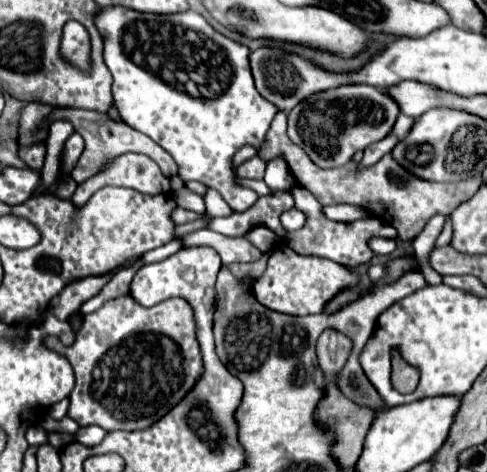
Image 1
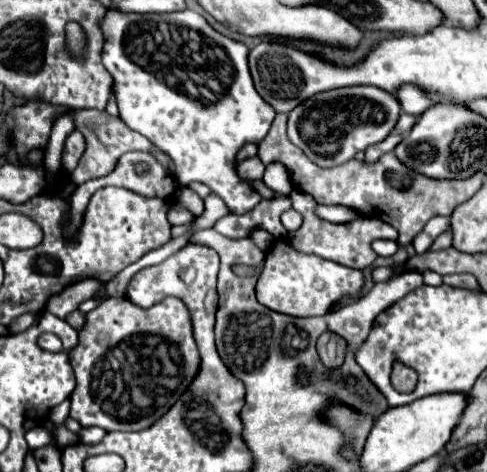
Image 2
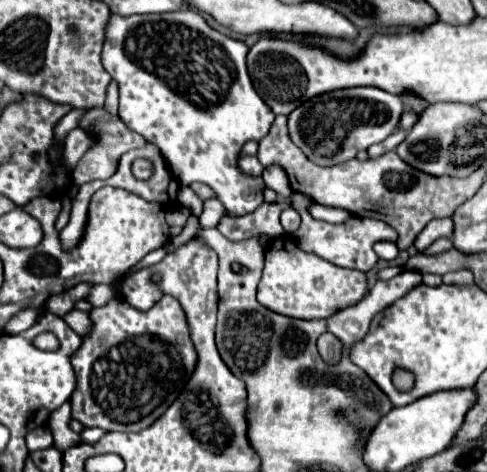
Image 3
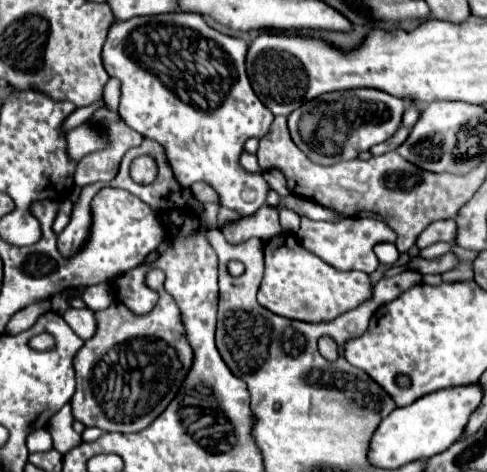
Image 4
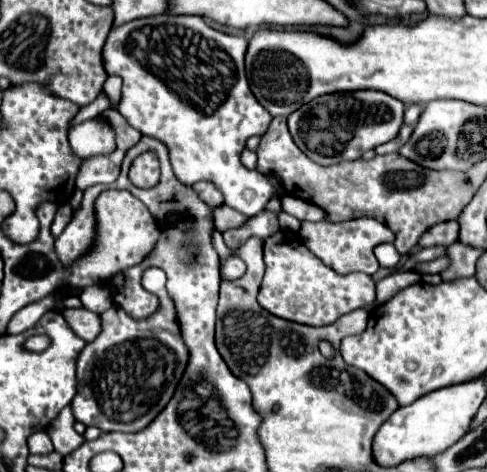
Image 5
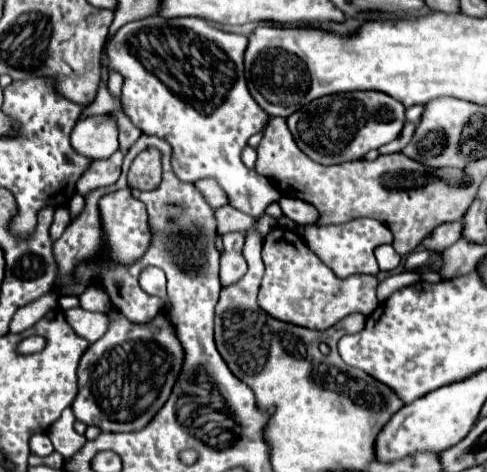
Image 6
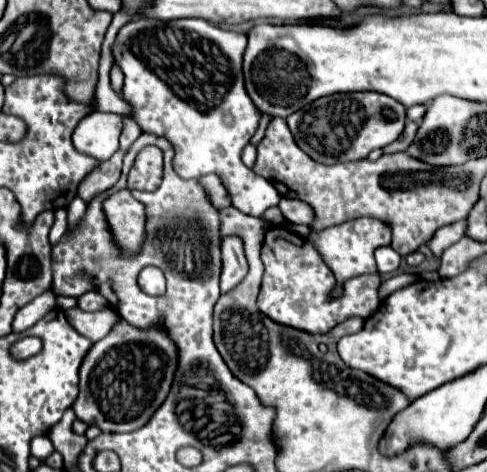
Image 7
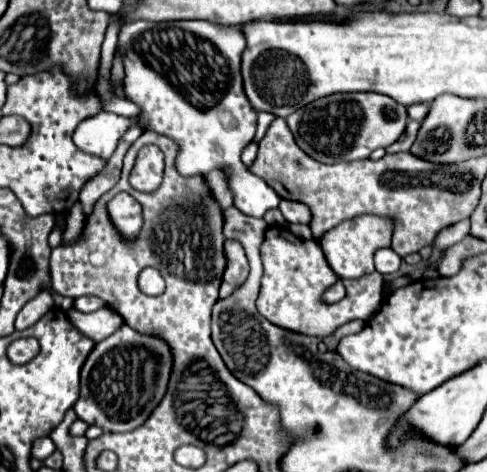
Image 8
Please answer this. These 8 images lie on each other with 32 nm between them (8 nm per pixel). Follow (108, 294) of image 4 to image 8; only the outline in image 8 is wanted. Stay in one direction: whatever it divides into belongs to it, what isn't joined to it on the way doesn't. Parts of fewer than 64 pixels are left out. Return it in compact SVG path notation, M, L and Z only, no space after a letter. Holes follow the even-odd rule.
M80 296L76 302L74 302L74 308L80 310L80 312L94 312L98 308L104 308L104 300L100 300L98 296Z

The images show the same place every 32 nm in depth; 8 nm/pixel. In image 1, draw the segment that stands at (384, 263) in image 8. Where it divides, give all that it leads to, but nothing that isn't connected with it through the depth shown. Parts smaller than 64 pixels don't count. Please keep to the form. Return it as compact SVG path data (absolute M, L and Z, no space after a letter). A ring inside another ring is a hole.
M376 236L376 238L370 238L368 246L376 254L392 254L396 250L396 240L392 240L392 238L378 238Z

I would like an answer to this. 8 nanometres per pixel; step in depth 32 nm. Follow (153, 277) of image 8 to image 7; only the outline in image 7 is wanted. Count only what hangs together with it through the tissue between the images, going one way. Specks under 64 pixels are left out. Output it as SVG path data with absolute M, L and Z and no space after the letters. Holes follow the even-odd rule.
M145 267L138 276L141 290L150 295L163 295L166 291L166 279L163 272L156 267Z

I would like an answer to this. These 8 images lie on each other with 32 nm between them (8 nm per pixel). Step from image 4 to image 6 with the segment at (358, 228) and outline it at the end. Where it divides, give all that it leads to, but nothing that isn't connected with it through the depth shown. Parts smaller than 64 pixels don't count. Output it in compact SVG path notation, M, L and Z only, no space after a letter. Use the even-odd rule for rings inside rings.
M356 218L344 224L306 224L304 238L308 248L328 266L334 270L338 278L346 278L350 274L376 274L378 262L374 258L374 248L380 244L392 244L394 236L390 228L374 218Z

